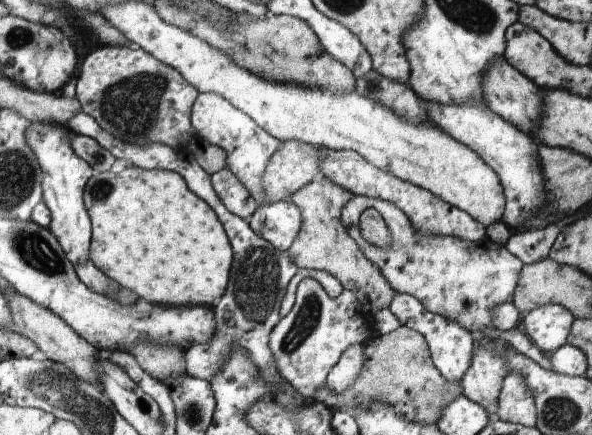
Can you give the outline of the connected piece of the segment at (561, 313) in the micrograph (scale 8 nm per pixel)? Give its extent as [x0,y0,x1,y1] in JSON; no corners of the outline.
[520,305,574,356]

